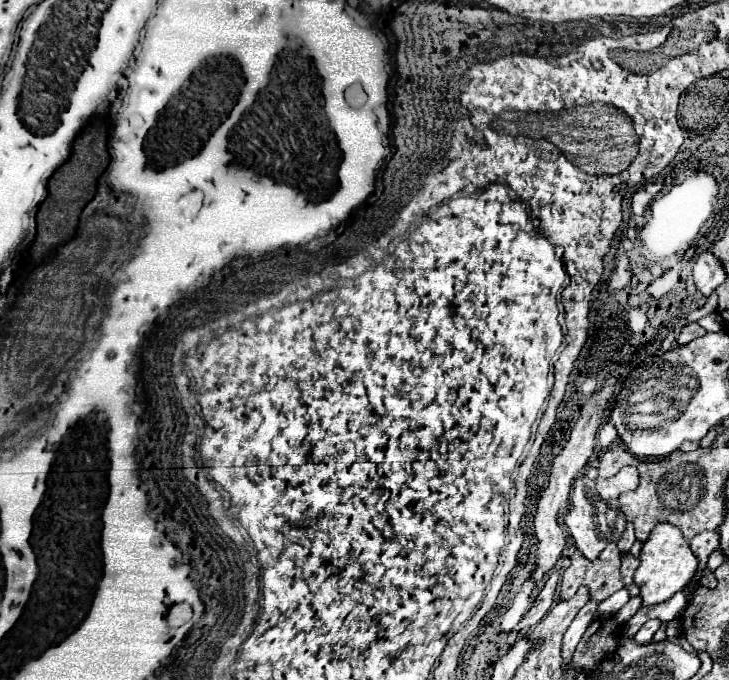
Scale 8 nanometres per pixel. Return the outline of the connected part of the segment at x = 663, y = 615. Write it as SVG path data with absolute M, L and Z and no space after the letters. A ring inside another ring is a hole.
M675 592L675 596L671 596L671 600L667 600L667 602L663 602L663 604L655 604L655 606L645 606L645 608L641 608L629 622L627 622L627 630L631 630L633 628L633 634L641 628L641 624L643 622L647 622L647 620L651 620L651 618L659 618L661 622L671 622L671 620L675 620L681 612L683 612L683 608L687 606L687 596L685 596L685 592Z

